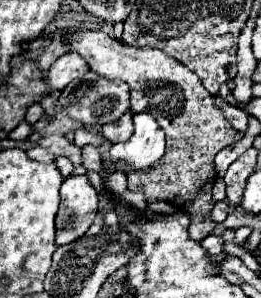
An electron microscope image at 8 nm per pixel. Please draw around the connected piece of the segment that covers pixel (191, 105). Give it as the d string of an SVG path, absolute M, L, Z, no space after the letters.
M71 30L67 42L71 44L73 52L81 54L89 62L91 70L109 80L125 80L131 86L133 112L149 112L159 122L167 134L167 150L157 166L145 171L134 171L123 162L118 162L116 170L127 174L127 188L133 192L141 190L147 196L147 202L165 200L187 212L191 216L189 236L201 242L203 236L211 234L217 226L217 222L207 218L215 206L211 198L211 188L217 180L215 154L221 148L233 144L237 130L233 130L233 126L225 120L223 110L215 106L213 96L203 88L197 74L193 74L179 60L167 56L165 52L125 46L101 30Z

